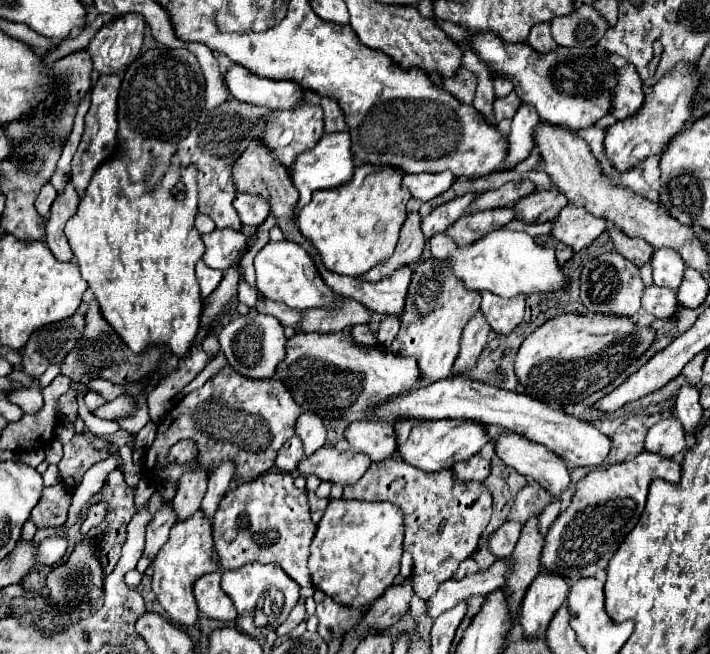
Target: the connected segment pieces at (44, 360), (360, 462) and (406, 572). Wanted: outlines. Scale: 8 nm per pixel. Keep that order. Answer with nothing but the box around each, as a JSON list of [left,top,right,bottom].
[[22,311,84,377],[298,447,370,485],[394,551,413,583]]

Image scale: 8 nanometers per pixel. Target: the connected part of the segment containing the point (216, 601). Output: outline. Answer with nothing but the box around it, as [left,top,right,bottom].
[194,569,236,621]

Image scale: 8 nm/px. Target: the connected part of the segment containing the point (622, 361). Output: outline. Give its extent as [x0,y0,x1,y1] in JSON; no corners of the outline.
[514,313,656,409]

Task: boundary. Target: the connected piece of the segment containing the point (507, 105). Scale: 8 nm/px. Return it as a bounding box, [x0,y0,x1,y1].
[494,91,520,123]

